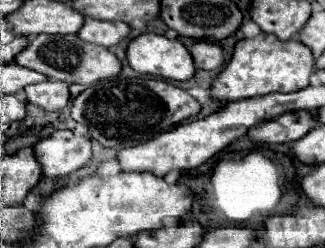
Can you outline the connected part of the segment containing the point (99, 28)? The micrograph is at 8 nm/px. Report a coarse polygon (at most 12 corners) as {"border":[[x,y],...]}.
{"border":[[86,18],[80,40],[110,48],[130,34],[124,22]]}

